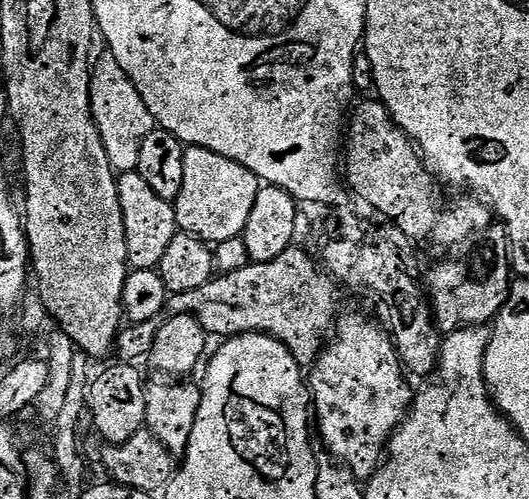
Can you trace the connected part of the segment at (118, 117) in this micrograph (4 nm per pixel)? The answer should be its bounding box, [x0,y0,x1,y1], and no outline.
[91,56,157,172]

